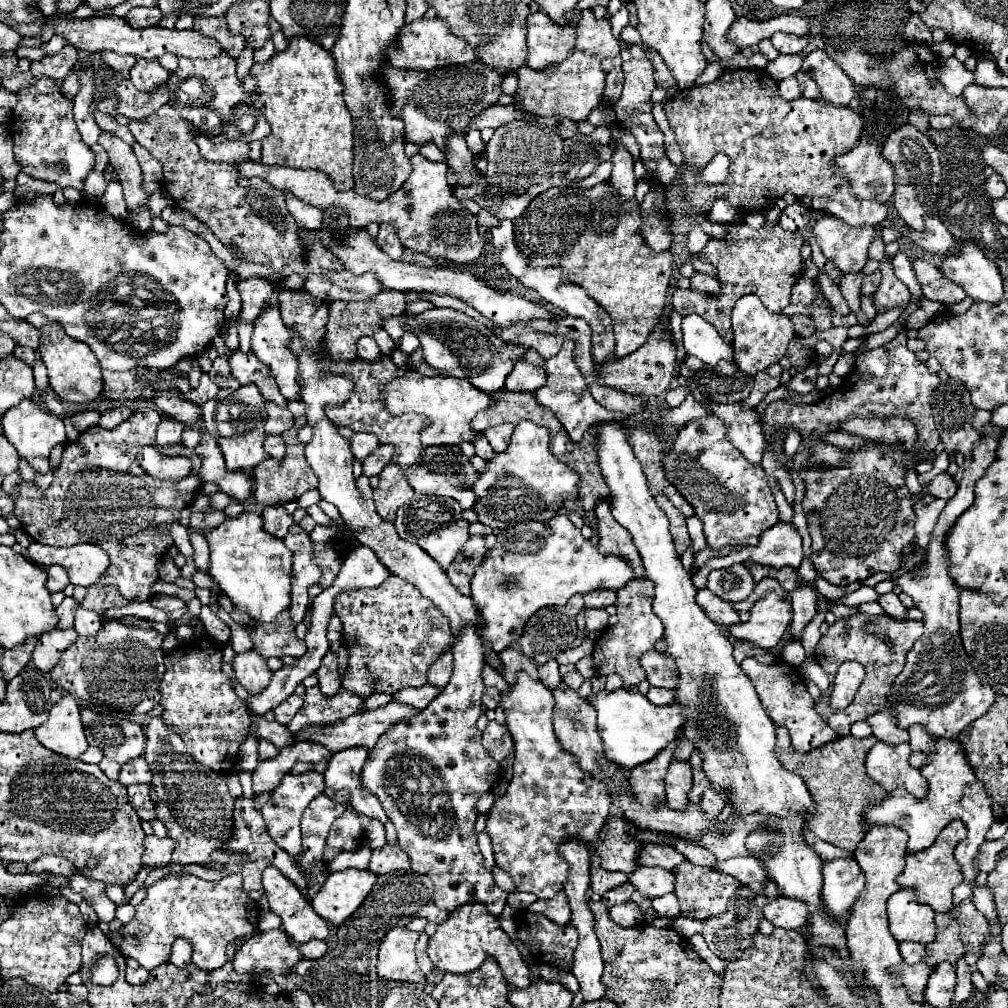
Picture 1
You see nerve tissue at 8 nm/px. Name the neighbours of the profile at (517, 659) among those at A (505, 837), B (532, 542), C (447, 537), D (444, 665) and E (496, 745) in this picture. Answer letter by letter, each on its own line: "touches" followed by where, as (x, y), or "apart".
A: touches (527, 672)
B: touches (504, 649)
C: apart
D: apart
E: apart

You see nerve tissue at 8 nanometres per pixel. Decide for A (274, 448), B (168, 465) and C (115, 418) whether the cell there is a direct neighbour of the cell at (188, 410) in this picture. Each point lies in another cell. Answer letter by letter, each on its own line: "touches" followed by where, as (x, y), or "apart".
A: apart
B: apart
C: apart

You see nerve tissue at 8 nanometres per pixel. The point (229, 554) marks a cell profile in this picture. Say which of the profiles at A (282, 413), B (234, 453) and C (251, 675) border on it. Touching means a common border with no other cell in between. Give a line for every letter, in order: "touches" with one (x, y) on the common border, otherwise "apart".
A: apart
B: apart
C: apart

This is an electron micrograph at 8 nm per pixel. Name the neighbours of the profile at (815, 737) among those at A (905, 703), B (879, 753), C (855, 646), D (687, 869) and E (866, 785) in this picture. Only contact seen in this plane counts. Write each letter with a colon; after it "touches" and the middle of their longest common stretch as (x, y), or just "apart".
A: apart
B: apart
C: touches (826, 720)
D: apart
E: touches (801, 751)

